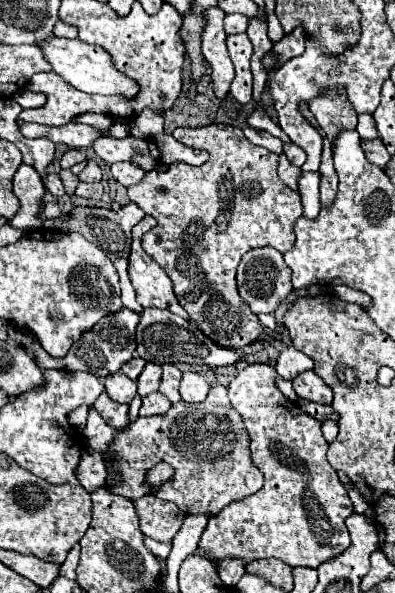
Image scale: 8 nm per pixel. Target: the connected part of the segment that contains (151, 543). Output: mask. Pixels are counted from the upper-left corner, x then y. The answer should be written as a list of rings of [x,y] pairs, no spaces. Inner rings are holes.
[[[145,536],[145,546],[147,546],[155,556],[159,556],[159,560],[161,560],[161,562],[165,562],[165,558],[167,558],[167,556],[169,556],[169,552],[171,552],[171,544],[155,542],[155,540],[149,540],[147,536]]]

